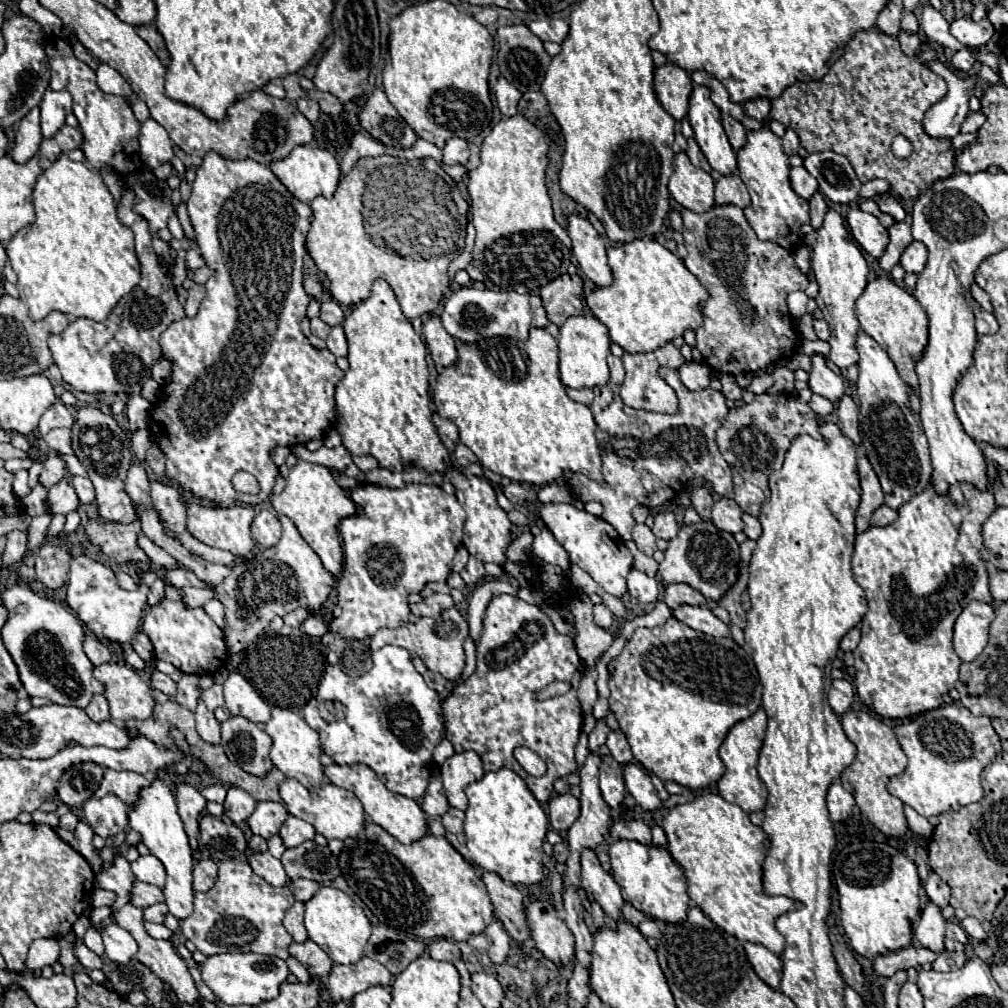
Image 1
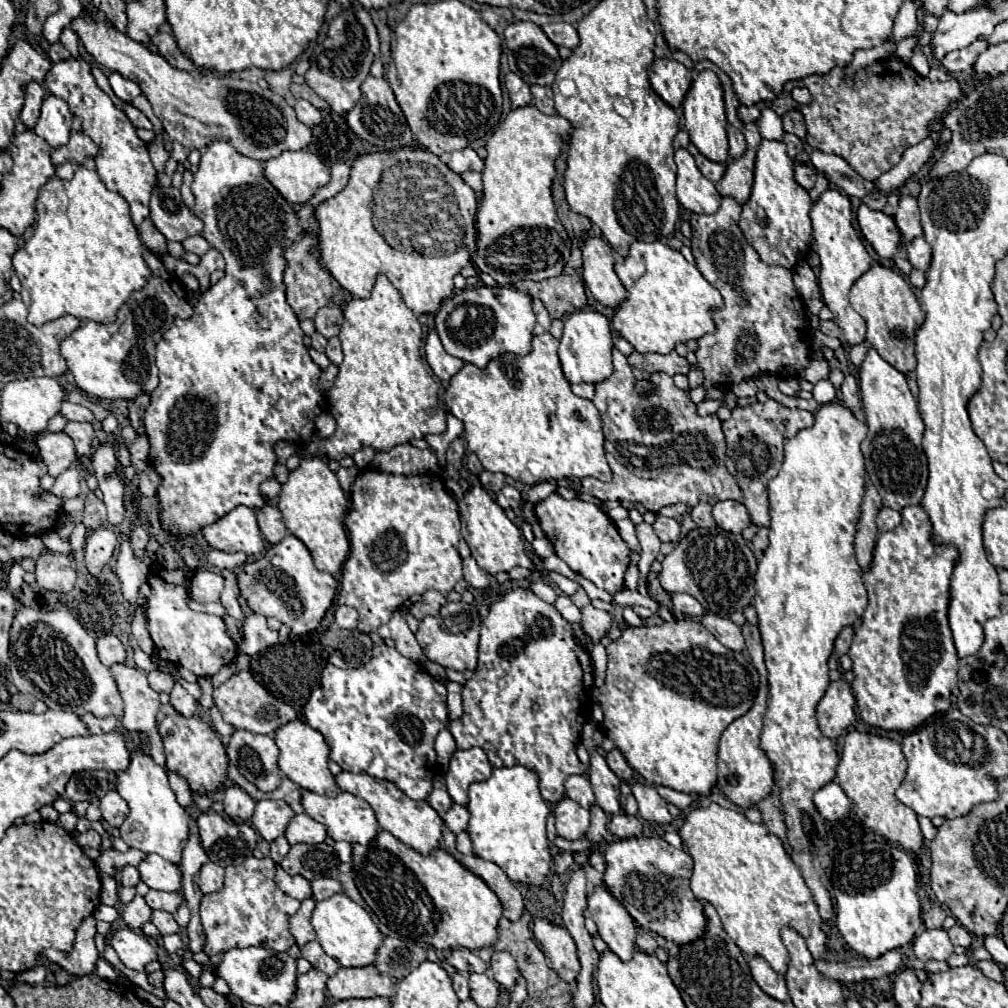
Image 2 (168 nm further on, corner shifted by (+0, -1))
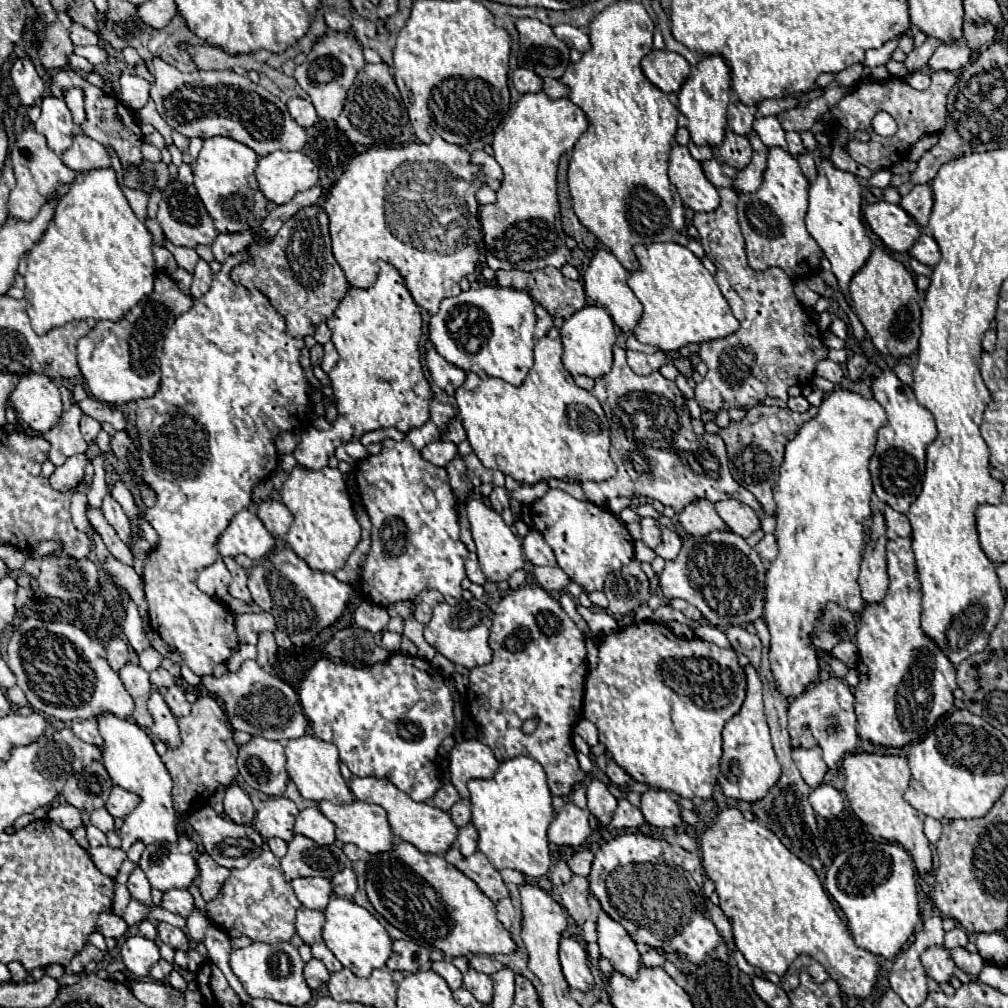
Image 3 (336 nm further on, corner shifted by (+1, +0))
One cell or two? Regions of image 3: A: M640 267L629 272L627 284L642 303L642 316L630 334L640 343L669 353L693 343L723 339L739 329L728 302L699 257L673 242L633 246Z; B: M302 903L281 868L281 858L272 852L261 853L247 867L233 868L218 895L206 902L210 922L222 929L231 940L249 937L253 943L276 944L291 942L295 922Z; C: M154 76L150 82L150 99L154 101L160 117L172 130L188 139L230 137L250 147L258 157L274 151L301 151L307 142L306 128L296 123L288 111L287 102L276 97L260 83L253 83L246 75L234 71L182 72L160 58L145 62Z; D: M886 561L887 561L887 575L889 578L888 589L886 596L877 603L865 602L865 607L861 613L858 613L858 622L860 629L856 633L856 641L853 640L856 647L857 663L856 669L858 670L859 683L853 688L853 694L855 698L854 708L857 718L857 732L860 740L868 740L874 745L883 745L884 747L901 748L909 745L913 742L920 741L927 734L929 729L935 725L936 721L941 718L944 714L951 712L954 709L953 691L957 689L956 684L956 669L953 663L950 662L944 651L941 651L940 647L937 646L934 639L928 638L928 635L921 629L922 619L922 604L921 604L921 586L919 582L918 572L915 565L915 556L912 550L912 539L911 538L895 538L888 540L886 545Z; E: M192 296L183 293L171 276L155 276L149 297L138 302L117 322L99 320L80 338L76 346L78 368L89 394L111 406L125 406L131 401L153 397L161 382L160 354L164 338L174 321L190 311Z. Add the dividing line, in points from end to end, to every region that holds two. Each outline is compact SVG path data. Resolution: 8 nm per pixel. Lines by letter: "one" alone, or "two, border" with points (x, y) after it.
A: one
B: one
C: one
D: one
E: one

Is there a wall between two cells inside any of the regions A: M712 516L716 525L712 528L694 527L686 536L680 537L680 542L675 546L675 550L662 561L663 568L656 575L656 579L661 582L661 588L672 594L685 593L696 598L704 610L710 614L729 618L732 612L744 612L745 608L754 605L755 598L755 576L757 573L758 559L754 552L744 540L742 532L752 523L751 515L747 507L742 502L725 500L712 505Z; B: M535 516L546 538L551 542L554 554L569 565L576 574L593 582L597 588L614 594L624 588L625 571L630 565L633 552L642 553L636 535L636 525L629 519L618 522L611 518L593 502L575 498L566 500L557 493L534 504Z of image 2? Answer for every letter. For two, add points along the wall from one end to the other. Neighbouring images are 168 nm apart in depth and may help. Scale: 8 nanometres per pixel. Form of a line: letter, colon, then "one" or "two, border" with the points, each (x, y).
A: two, border (715, 525), (728, 531), (741, 535)
B: two, border (615, 523), (616, 530), (631, 553)

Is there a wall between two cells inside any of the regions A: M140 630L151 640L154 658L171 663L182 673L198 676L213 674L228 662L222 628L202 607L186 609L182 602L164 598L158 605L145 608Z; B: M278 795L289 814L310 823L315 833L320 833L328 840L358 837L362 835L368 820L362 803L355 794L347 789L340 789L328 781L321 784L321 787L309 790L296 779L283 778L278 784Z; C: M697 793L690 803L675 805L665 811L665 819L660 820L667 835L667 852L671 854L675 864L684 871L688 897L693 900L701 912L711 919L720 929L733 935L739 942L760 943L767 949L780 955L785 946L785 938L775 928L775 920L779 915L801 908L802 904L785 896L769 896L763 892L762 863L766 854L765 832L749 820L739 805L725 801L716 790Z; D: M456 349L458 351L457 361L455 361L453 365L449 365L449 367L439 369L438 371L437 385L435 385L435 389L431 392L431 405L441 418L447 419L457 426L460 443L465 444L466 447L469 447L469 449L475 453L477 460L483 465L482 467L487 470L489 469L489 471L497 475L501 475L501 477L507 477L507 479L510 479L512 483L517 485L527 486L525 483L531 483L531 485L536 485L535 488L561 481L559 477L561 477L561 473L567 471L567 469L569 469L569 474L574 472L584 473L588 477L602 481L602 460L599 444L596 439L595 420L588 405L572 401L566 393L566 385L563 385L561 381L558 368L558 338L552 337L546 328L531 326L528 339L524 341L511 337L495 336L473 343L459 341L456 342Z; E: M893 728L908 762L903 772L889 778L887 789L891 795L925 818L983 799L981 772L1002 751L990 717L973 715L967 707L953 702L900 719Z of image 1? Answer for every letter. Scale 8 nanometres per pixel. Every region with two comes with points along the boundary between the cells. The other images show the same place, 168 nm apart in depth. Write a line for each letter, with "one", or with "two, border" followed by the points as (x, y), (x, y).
A: one
B: one
C: one
D: one
E: one

